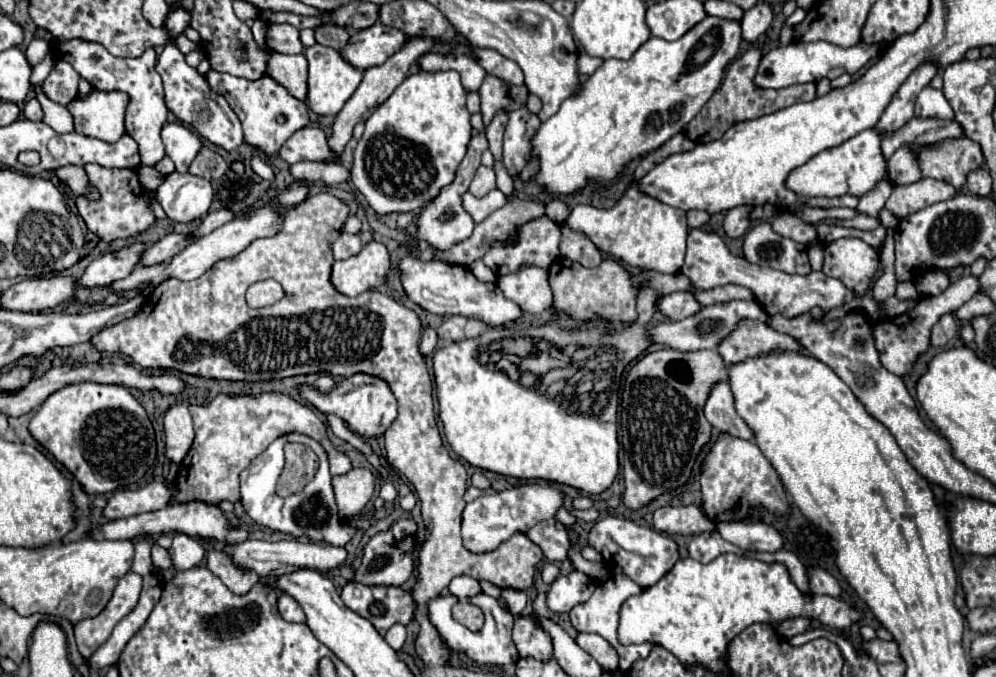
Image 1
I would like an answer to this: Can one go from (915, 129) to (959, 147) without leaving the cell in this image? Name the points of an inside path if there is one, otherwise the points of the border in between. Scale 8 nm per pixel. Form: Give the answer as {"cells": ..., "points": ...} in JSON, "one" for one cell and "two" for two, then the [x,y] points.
{"cells":"two","points":[[922,146],[937,144],[942,140],[965,137]]}

